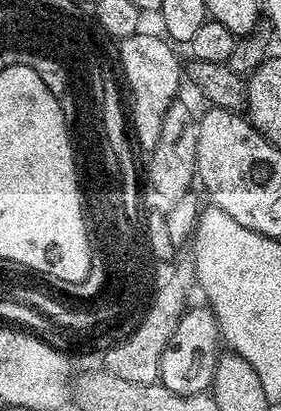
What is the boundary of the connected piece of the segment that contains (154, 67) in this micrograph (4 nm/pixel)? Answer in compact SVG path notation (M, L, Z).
M140 42L137 46L124 44L120 50L120 66L124 69L124 78L132 89L132 114L130 110L130 124L136 129L136 138L144 152L150 152L154 144L158 144L158 132L162 132L162 120L172 102L177 101L180 90L180 74L170 67L176 62L176 54L168 52L154 52L152 43Z

